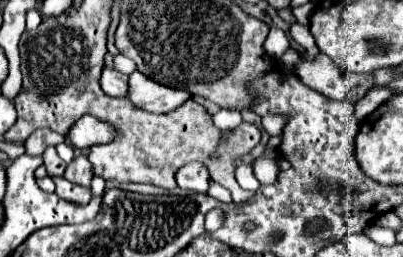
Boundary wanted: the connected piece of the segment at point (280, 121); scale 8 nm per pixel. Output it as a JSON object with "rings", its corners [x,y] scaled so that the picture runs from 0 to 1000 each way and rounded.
{"rings":[[[663,447],[663,455],[648,463],[653,502],[658,502],[667,525],[692,525],[697,502],[702,502],[702,486],[707,486],[707,471],[712,471],[712,463],[697,455],[697,447]]]}

